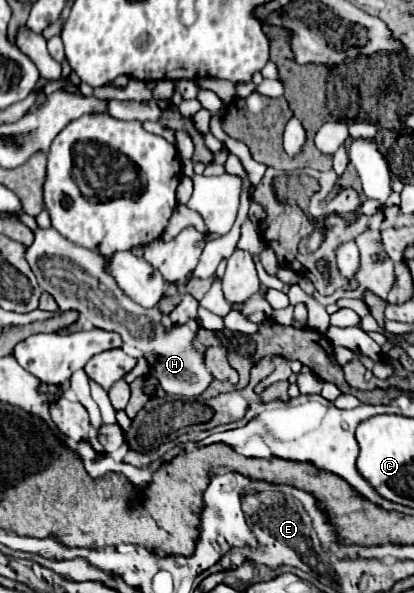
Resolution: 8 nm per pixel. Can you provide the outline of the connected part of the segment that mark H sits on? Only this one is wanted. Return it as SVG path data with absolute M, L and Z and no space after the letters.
M55 228L35 230L35 242L27 248L27 262L37 276L39 286L49 292L59 304L61 312L75 310L81 318L95 328L115 330L123 342L143 352L149 368L149 376L157 378L167 394L179 394L183 398L199 396L213 382L213 374L203 362L203 352L195 352L193 336L181 336L179 326L165 328L161 324L161 310L147 310L133 302L105 270L107 262L91 250L83 250L73 242L67 242Z

